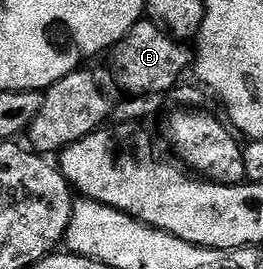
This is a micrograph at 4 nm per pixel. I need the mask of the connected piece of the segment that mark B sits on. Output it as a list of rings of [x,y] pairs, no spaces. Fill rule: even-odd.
[[[153,20],[138,22],[114,47],[112,57],[118,78],[127,95],[136,98],[169,95],[183,81],[182,73],[192,66],[192,50],[185,41],[173,38]]]

